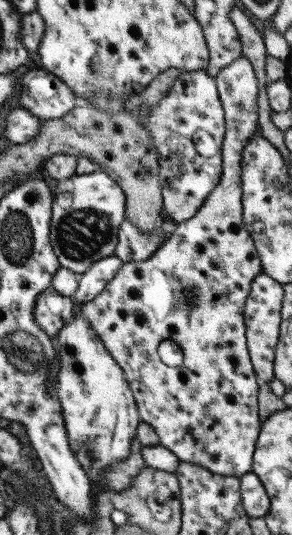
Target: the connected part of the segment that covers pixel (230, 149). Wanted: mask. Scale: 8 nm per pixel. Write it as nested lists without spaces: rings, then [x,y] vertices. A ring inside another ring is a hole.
[[[244,55],[230,64],[227,68],[217,75],[217,86],[221,96],[221,102],[225,109],[225,120],[227,121],[227,130],[225,133],[225,140],[223,143],[223,174],[221,182],[217,185],[217,189],[210,194],[209,200],[198,211],[197,216],[193,220],[183,222],[177,225],[176,232],[172,238],[166,239],[164,245],[160,250],[154,253],[145,261],[132,261],[125,264],[116,277],[110,281],[106,286],[104,292],[101,293],[95,300],[81,303],[81,311],[86,316],[86,319],[92,328],[96,330],[98,336],[104,342],[106,349],[112,354],[112,357],[122,366],[126,379],[129,381],[130,389],[133,390],[138,411],[141,413],[142,422],[149,423],[158,432],[160,443],[164,447],[173,451],[181,460],[186,460],[191,464],[195,464],[205,469],[212,471],[212,473],[226,474],[231,476],[238,476],[253,472],[253,463],[255,452],[257,451],[257,443],[261,436],[261,427],[263,421],[261,420],[260,406],[259,406],[259,388],[261,385],[260,379],[257,377],[257,371],[253,364],[251,353],[249,352],[249,342],[247,339],[247,329],[245,325],[245,309],[246,300],[249,299],[250,292],[253,291],[253,284],[259,275],[264,272],[262,269],[261,257],[255,244],[253,235],[245,227],[243,214],[245,213],[244,205],[244,191],[243,187],[243,151],[246,145],[253,139],[257,129],[261,127],[259,117],[259,87],[257,73],[254,66],[248,57]],[[164,341],[174,341],[183,351],[183,362],[176,367],[170,367],[162,361],[158,349]]]

